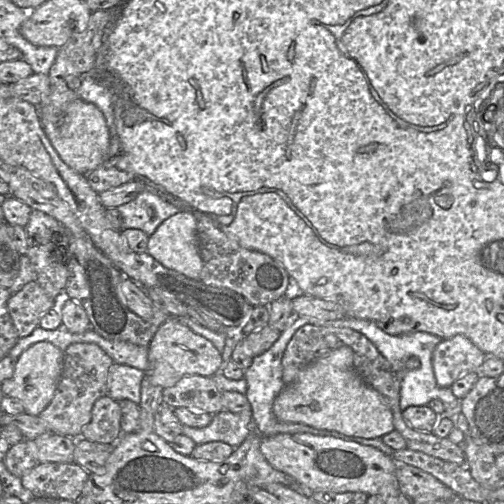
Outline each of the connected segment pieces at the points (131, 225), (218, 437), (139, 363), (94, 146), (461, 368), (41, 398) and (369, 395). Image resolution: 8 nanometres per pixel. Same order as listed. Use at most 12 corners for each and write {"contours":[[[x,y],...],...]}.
{"contours":[[[147,190],[116,209],[122,230],[149,237],[180,211]],[[223,410],[204,428],[183,426],[196,445],[213,441],[239,447],[252,416]],[[94,329],[81,333],[115,364],[147,373],[148,346],[107,340]],[[80,98],[63,124],[41,124],[59,157],[86,175],[107,158],[102,112]],[[461,334],[432,354],[437,385],[478,372],[486,357]],[[38,342],[19,357],[2,393],[38,416],[60,381],[64,352]],[[348,346],[303,368],[273,403],[281,422],[366,439],[395,430]]]}

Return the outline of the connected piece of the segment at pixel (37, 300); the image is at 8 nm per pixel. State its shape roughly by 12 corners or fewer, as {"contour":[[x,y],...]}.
{"contour":[[36,281],[8,302],[19,338],[58,302]]}

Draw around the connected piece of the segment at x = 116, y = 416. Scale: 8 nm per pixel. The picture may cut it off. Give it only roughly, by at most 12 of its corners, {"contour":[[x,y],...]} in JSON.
{"contour":[[108,395],[92,408],[81,437],[113,445],[121,437],[121,408]]}

